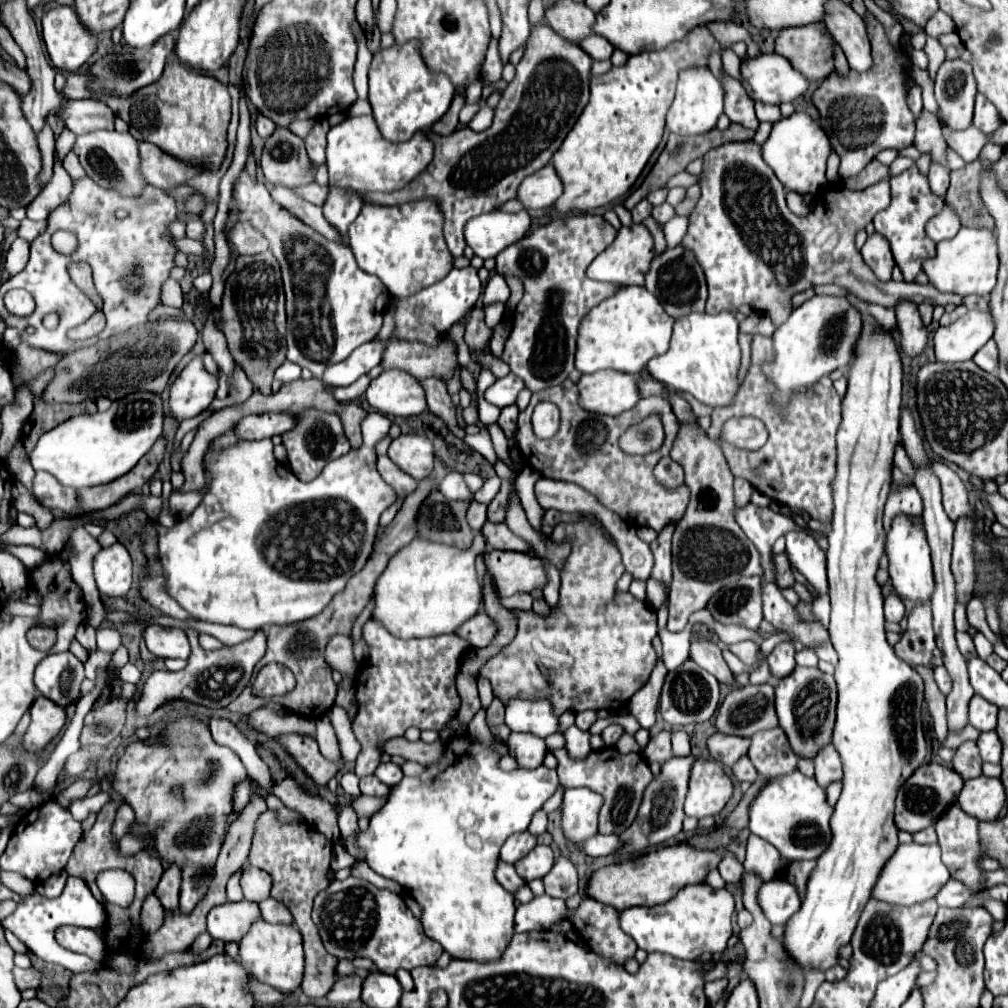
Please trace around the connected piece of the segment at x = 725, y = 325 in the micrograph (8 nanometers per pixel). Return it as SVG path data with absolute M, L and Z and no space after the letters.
M692 312L686 318L674 322L674 334L666 354L656 356L648 364L650 374L670 388L690 392L698 402L718 408L730 406L740 382L740 344L738 344L738 322L732 312L706 314Z

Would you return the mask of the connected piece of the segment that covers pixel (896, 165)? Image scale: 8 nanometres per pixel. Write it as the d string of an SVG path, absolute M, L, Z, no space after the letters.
M899 156L890 166L890 177L902 173L904 170L911 168L914 161L908 157Z

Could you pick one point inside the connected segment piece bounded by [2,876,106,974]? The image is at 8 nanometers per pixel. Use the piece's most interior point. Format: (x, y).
(34, 922)

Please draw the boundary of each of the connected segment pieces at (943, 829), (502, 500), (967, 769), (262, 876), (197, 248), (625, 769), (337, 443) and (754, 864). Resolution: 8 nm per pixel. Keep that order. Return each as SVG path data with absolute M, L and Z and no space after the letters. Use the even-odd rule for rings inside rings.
M954 802L944 816L938 818L936 822L936 832L938 832L938 844L942 848L942 862L950 870L950 874L956 880L962 880L966 886L974 888L974 894L978 894L980 888L980 874L982 870L976 866L976 858L984 856L982 844L978 840L978 820L962 812L962 808Z
M502 480L500 492L498 492L498 494L492 498L492 502L488 504L488 520L490 520L490 522L504 522L508 494L510 494L510 482L508 482L508 480Z
M964 742L964 744L960 744L958 752L956 752L954 760L952 760L952 766L954 766L954 770L964 780L982 776L982 758L978 754L976 742Z
M248 866L242 872L242 890L244 890L244 898L252 900L252 902L260 902L266 900L270 896L270 888L272 888L272 876L260 868Z
M176 238L176 240L178 240L178 246L180 246L180 252L196 254L196 256L202 254L202 244L198 240L190 240L190 238Z
M614 748L592 752L586 760L570 760L566 750L552 750L552 754L558 760L560 784L564 788L586 786L604 796L604 806L600 812L600 832L602 834L622 834L634 822L638 806L642 802L642 792L654 778L642 754L636 754L636 766L628 762L628 756L622 756Z
M306 408L300 414L296 414L296 426L282 434L282 444L288 452L292 472L302 482L314 480L330 460L336 460L350 452L350 442L344 436L340 416L336 412L324 412L318 408Z
M750 834L744 868L746 872L760 874L764 880L772 880L776 878L776 872L780 868L780 852L770 846L770 842Z

